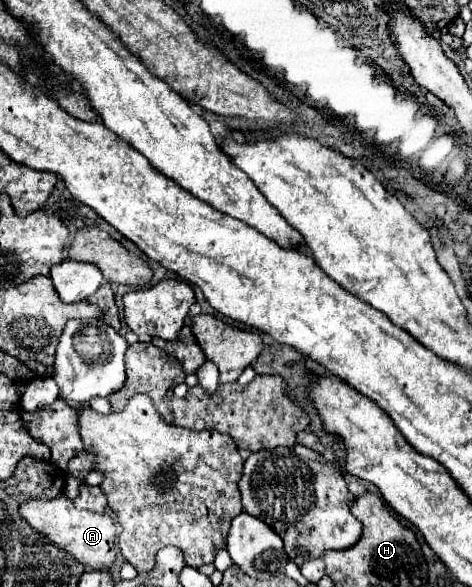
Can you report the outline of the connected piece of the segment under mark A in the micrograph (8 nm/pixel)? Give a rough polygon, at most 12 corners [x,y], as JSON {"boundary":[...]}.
{"boundary":[[61,494],[21,516],[93,570],[109,570],[115,522]]}

